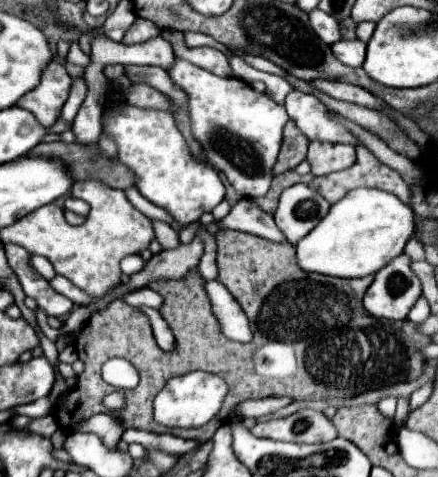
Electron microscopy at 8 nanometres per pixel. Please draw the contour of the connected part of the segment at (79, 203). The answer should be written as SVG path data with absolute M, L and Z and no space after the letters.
M68 197L68 199L64 201L64 209L66 209L66 211L74 211L74 213L78 213L78 215L88 215L88 211L90 211L88 203L82 201L82 199L76 199L76 197Z

